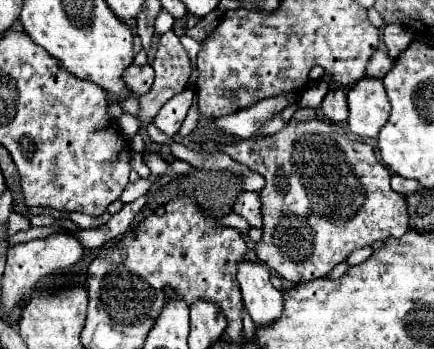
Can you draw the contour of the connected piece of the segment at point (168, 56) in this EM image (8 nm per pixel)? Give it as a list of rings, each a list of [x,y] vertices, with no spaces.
[[[168,31],[160,37],[160,47],[154,55],[152,67],[156,71],[154,85],[146,95],[138,97],[140,127],[146,127],[168,99],[186,89],[192,61],[174,31]]]

